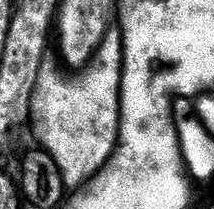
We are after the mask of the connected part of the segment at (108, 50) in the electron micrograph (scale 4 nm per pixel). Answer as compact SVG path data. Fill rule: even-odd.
M118 28L107 29L102 37L92 58L85 63L86 66L79 74L74 74L69 78L66 74L61 74L58 70L53 70L50 64L43 65L42 71L38 76L38 83L34 89L34 94L30 97L30 117L29 125L34 125L34 134L39 138L41 149L46 150L52 156L52 160L56 160L56 168L60 168L62 179L65 180L67 187L78 188L83 185L92 175L96 174L103 166L107 159L114 154L115 148L118 146L118 125L122 119L122 31Z

